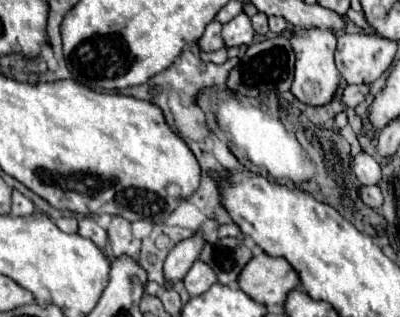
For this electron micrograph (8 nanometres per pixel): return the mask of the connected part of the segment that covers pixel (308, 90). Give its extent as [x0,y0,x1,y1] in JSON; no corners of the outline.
[289,28,341,106]

